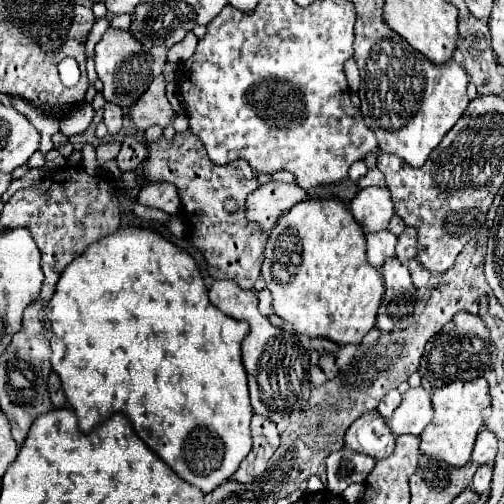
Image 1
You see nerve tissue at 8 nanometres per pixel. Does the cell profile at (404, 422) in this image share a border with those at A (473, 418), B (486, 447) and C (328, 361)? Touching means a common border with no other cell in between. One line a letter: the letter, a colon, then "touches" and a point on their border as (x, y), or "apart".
A: touches (432, 415)
B: apart
C: apart

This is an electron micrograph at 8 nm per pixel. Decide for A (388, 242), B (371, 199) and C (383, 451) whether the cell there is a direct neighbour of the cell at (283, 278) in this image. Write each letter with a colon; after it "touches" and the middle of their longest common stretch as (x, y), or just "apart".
A: touches (366, 258)
B: touches (355, 219)
C: apart

